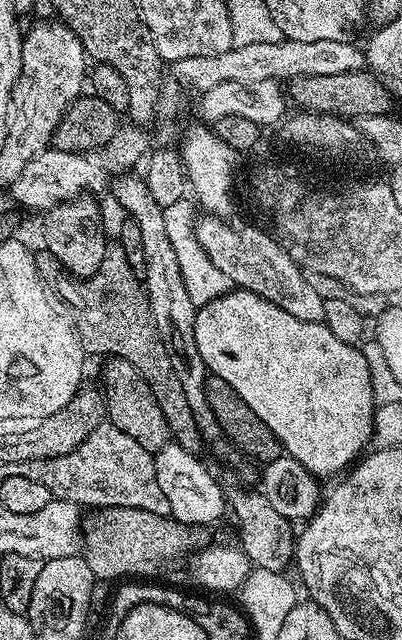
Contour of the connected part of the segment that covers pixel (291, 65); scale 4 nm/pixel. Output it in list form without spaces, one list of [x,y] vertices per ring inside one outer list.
[[[279,39],[271,43],[261,41],[254,45],[233,47],[218,57],[190,57],[179,59],[171,64],[170,75],[180,83],[189,83],[196,93],[214,89],[222,81],[238,81],[241,85],[250,85],[253,81],[270,81],[279,79],[291,81],[304,77],[334,77],[334,73],[363,71],[366,67],[366,55],[355,47],[352,41],[294,41]]]

